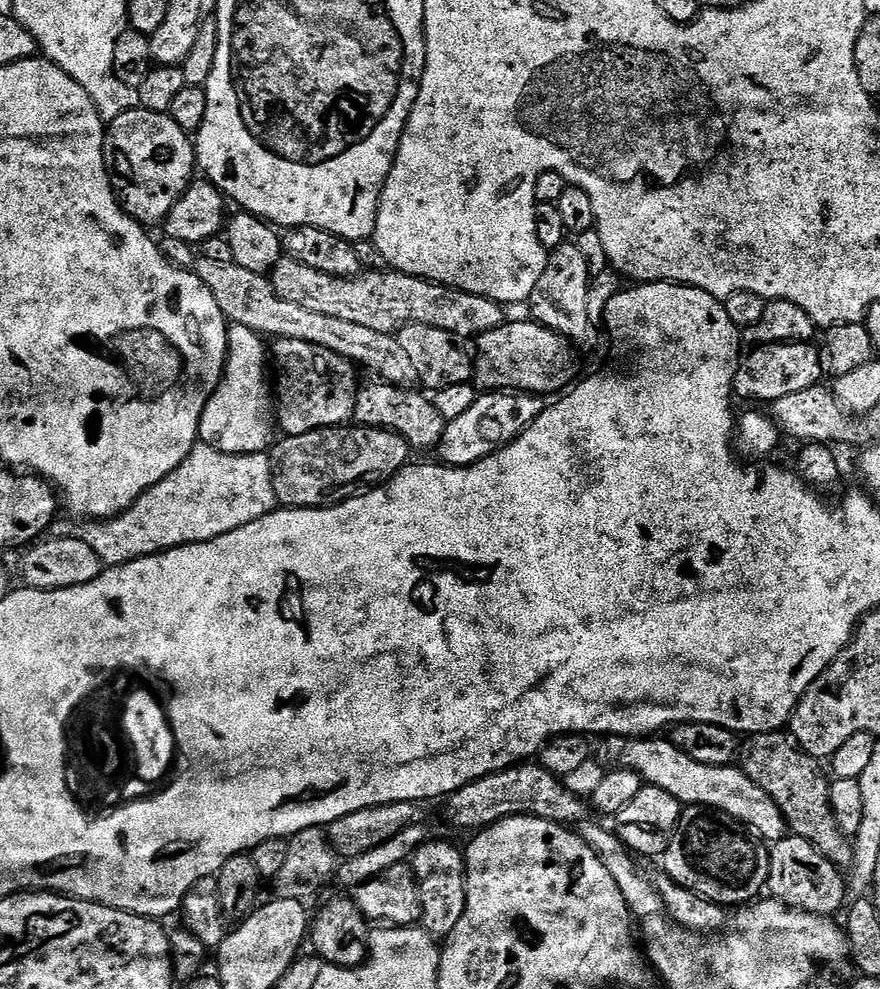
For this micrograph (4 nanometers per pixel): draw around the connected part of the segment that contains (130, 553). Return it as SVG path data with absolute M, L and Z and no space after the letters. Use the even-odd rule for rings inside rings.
M197 442L190 454L174 471L153 488L145 490L121 516L107 520L85 519L77 522L75 519L57 519L49 528L51 539L81 540L98 554L101 565L115 566L134 562L138 558L153 556L159 552L168 552L171 548L181 548L187 544L210 542L214 538L222 538L222 534L230 534L266 514L275 512L278 505L274 494L274 478L272 477L273 459L268 452L254 454L230 454L220 452L214 446Z

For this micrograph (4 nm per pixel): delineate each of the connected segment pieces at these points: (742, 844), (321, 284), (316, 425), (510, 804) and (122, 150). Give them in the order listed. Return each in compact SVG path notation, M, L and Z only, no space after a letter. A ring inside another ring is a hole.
M688 806L683 809L680 825L677 826L674 838L662 857L663 875L669 876L674 882L678 882L678 886L690 890L694 895L703 896L709 904L747 906L765 891L771 866L769 845L753 838L747 831L735 832L723 824L725 823L723 819L720 821L715 818L720 819L710 814L709 809L699 806Z
M285 258L270 274L270 279L282 302L302 306L314 314L342 318L346 322L354 322L357 326L367 326L369 330L379 332L396 334L408 324L421 324L446 330L457 338L479 338L482 334L500 328L506 323L505 305L499 304L496 300L463 292L457 288L447 288L395 270L364 270L359 276L342 278L322 274L322 270L314 270L314 266L306 266L297 260Z
M276 340L270 356L280 377L274 380L274 411L279 431L284 436L301 436L321 428L347 425L356 414L357 365L333 352L306 342Z
M525 762L506 772L496 772L467 784L447 797L446 818L460 830L484 831L492 824L510 816L536 816L540 820L554 821L574 828L586 824L592 815L587 799L576 796L565 783L542 766Z
M141 106L122 114L122 118L111 121L110 168L114 173L116 195L124 211L139 224L160 226L168 219L178 200L194 182L198 172L196 146L193 137L184 132L182 126L178 126L178 122L174 122L169 113L152 112L149 108Z

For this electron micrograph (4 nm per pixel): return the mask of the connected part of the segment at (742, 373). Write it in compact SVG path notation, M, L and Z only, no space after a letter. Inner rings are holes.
M765 344L751 349L753 352L743 357L736 368L734 392L744 400L766 400L773 402L790 394L798 394L802 390L810 390L821 383L824 371L820 365L819 347L807 344Z

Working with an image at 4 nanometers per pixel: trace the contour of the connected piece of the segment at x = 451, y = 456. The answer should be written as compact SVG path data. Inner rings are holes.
M488 390L477 395L474 406L459 418L447 421L438 445L439 459L453 468L468 468L514 442L544 412L546 404L536 394Z

